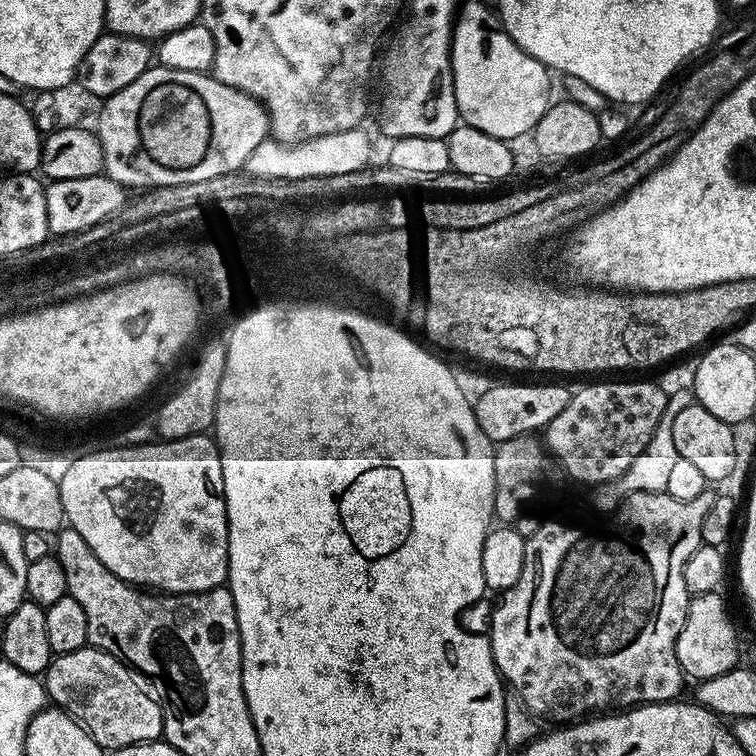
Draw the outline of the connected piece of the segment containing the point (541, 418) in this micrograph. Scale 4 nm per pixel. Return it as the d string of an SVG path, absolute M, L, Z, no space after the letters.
M496 382L493 388L475 404L476 421L486 434L486 438L501 444L510 438L539 433L547 428L550 421L558 418L566 410L573 389L564 384L501 384Z

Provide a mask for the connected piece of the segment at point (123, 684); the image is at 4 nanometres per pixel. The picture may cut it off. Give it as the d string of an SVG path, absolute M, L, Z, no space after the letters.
M85 646L53 655L42 683L47 699L61 712L74 717L102 749L145 744L164 735L160 704L134 682L132 671L126 665L102 650Z

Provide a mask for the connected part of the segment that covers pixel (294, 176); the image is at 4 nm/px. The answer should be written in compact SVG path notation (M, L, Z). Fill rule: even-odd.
M352 129L318 138L300 141L291 145L275 138L263 140L247 159L244 170L247 175L267 180L301 180L308 177L328 177L334 174L353 173L369 165L372 144L365 129Z

